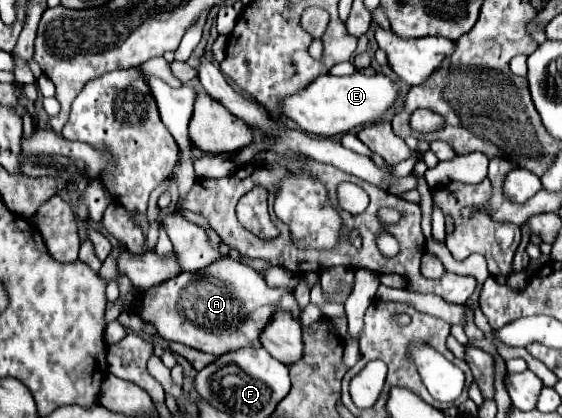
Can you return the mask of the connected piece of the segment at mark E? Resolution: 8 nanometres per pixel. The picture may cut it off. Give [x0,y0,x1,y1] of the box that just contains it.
[284,72,400,138]

